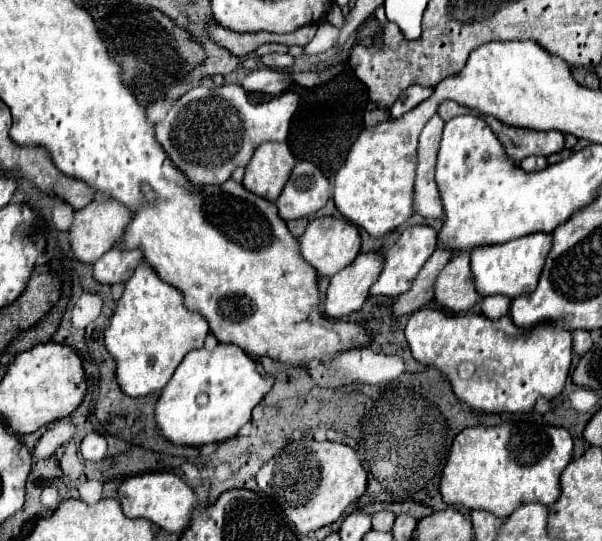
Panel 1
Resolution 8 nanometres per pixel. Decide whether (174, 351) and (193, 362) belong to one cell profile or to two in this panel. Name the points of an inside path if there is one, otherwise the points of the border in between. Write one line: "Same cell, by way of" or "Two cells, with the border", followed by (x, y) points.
Two cells, with the border (157, 394), (163, 391), (177, 366), (179, 366), (183, 358), (191, 350), (198, 350), (206, 346)

